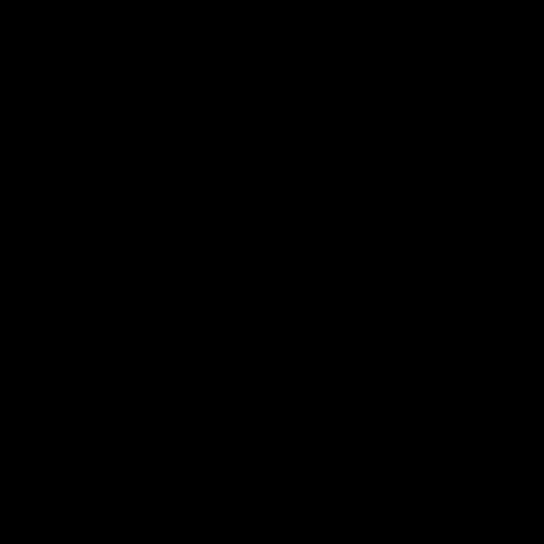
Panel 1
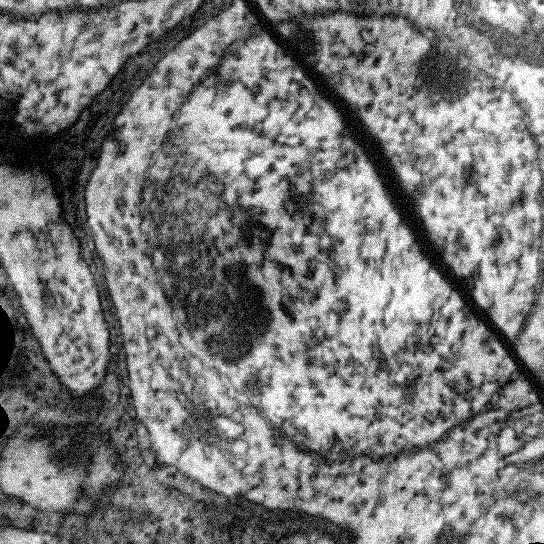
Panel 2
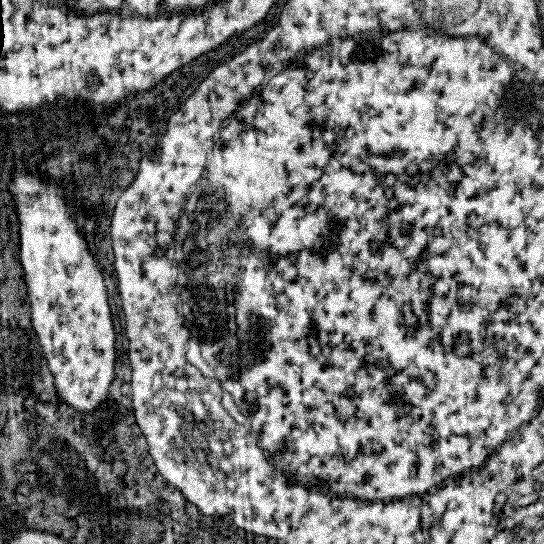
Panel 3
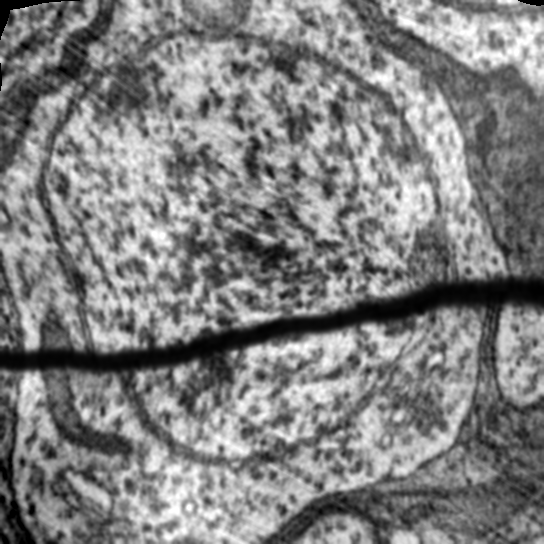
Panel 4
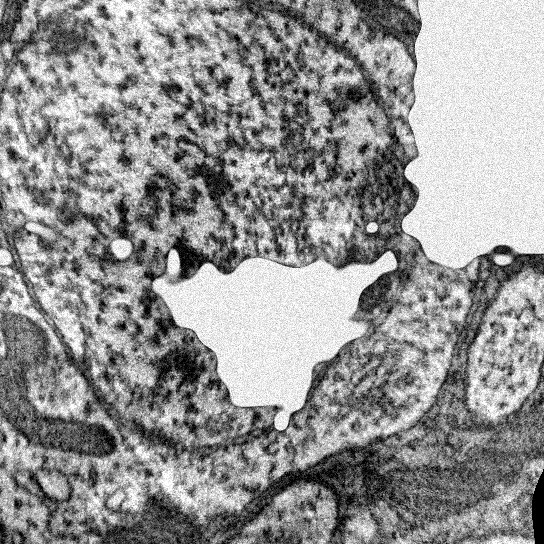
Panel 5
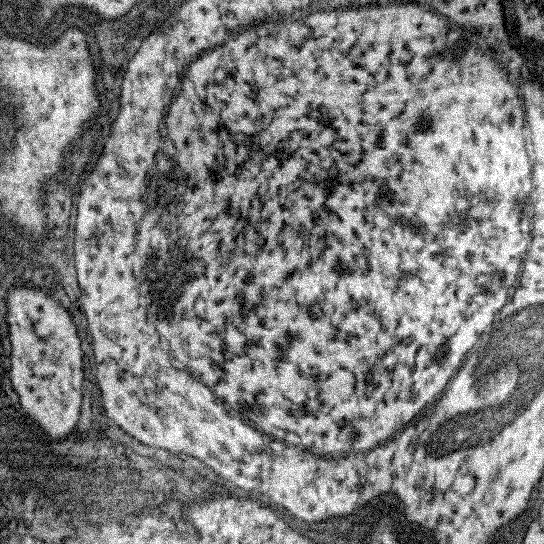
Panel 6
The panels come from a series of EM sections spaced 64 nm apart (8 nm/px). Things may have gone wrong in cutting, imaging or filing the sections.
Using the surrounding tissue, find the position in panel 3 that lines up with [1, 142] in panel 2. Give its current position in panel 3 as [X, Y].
[40, 134]

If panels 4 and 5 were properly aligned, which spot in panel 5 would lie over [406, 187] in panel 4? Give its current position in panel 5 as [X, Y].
[359, 120]

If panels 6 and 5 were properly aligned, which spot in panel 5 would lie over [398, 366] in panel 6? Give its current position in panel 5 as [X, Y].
[161, 365]

